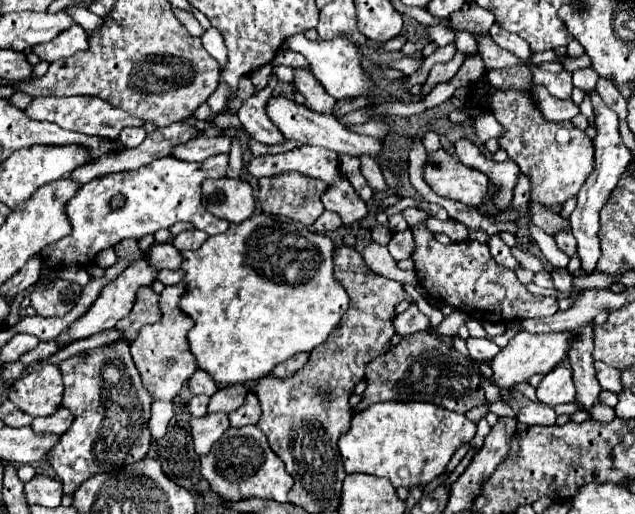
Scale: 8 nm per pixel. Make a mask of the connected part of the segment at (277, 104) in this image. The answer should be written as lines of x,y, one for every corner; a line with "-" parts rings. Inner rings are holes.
271,96
265,112
269,114
269,120
273,120
277,124
277,128
281,130
281,134
287,140
299,140
303,144
311,144
311,146
323,146
335,152
347,152
351,156
359,156
359,154
371,154
375,158
383,156
383,142
373,138
373,136
359,136
349,132
343,124
337,122
337,118
333,118
331,114
317,114
315,110
309,110
307,106
297,104
295,100
287,98
287,96

